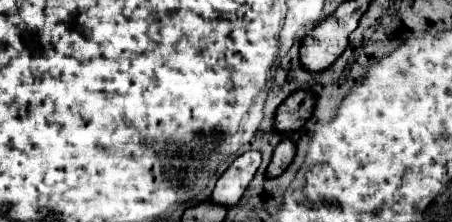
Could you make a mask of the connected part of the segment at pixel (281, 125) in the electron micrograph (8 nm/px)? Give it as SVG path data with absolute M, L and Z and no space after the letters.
M310 91L292 93L276 111L274 119L276 131L284 135L290 131L298 131L312 115L312 107L314 107L314 95Z

